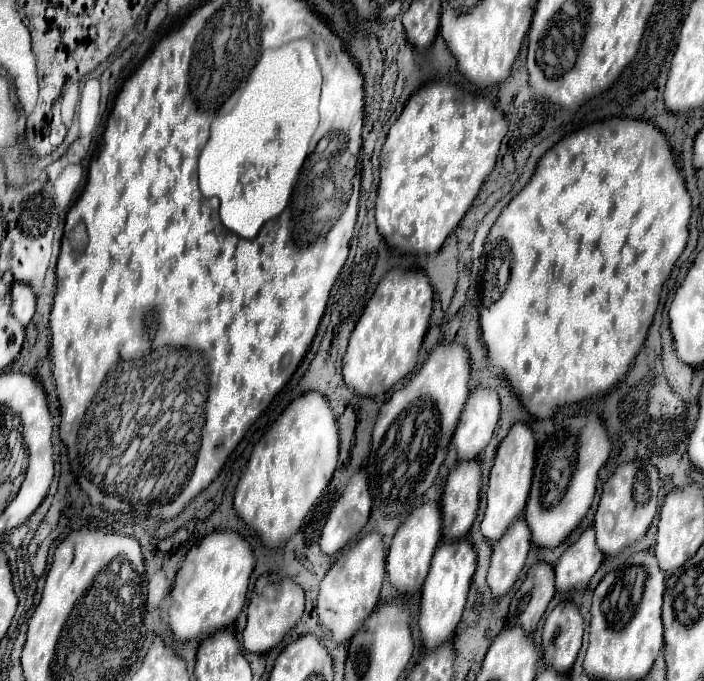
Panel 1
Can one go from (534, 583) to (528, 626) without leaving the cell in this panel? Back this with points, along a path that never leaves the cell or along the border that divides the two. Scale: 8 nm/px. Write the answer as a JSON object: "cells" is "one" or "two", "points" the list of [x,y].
{"cells":"one","points":[[537,600]]}

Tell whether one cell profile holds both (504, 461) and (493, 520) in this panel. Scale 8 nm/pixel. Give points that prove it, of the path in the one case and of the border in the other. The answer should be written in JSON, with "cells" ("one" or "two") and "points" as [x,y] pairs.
{"cells":"one","points":[[503,491]]}

